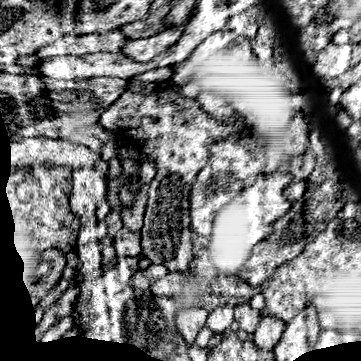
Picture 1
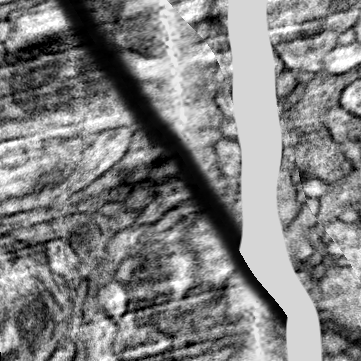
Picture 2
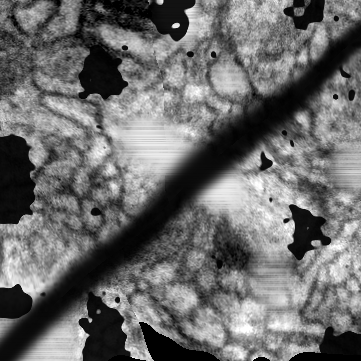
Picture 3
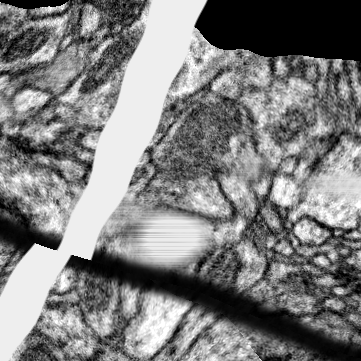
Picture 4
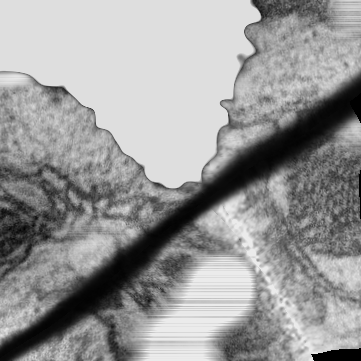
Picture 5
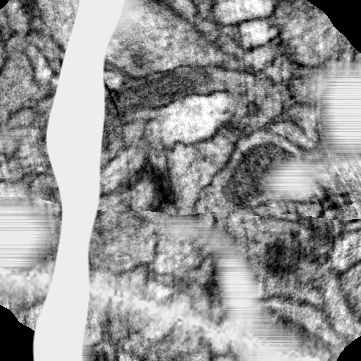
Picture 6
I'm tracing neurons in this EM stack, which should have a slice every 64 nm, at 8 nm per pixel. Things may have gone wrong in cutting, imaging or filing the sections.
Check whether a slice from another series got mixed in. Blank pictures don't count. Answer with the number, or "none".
5

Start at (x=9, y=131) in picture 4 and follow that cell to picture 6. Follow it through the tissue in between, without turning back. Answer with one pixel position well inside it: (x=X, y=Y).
(x=202, y=299)

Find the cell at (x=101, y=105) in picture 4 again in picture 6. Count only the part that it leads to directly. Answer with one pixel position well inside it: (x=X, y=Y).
(x=133, y=280)

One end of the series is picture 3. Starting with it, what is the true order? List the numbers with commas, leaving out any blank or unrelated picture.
3, 2, 6, 1, 4

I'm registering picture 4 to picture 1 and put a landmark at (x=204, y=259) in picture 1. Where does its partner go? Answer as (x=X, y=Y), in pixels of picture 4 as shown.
(x=127, y=340)

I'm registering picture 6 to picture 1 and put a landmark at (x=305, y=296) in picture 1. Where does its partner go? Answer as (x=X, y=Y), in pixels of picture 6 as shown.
(x=205, y=32)

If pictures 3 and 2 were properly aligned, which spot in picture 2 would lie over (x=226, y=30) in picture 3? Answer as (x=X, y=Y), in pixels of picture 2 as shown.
(x=216, y=12)

